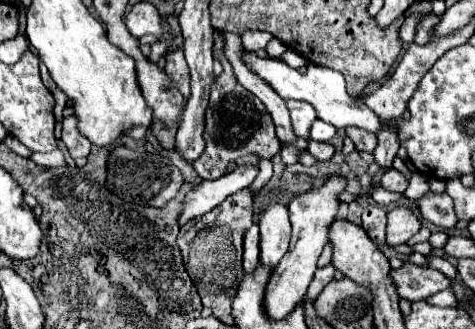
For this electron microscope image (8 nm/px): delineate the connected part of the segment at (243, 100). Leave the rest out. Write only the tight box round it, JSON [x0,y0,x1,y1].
[194,61,282,179]

